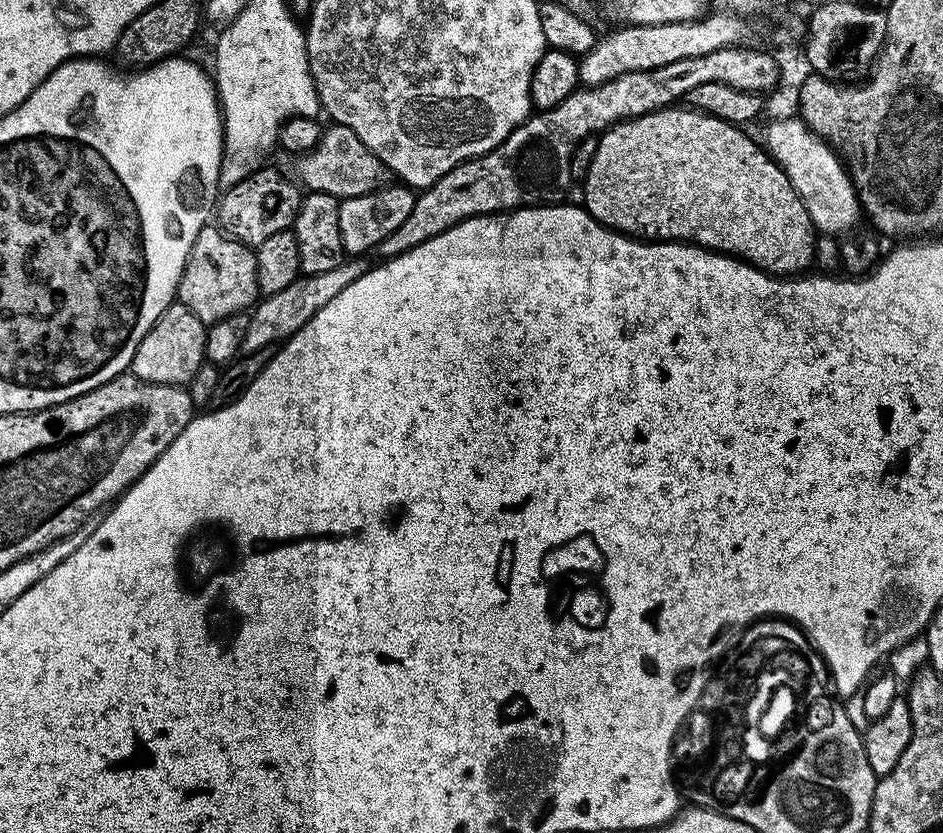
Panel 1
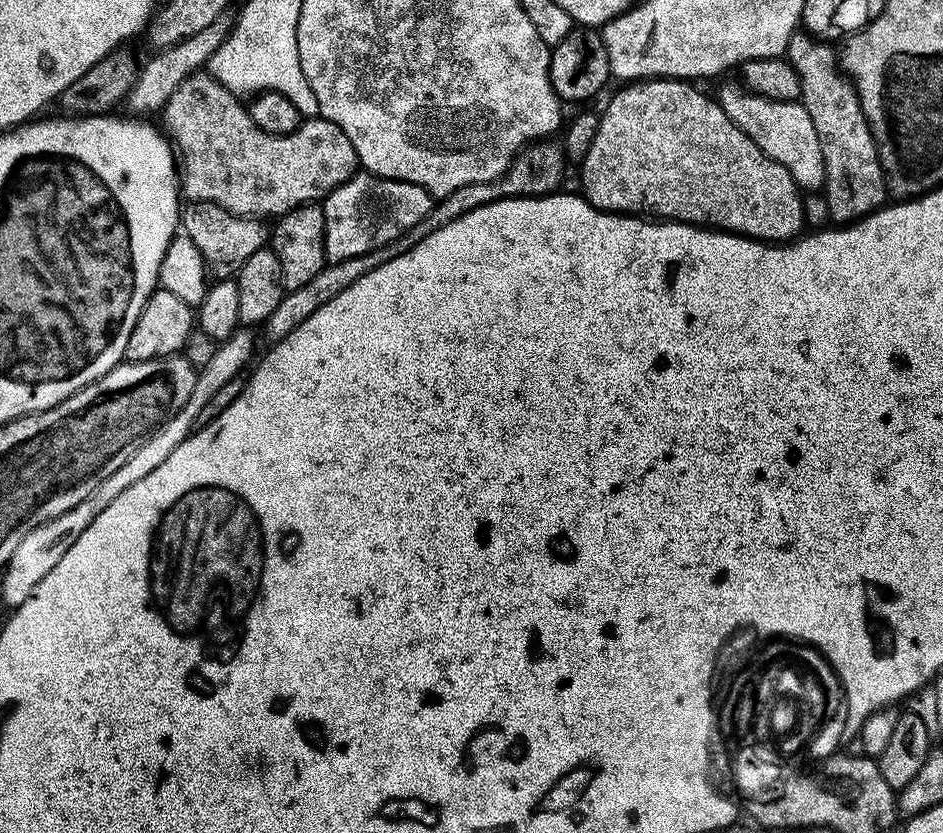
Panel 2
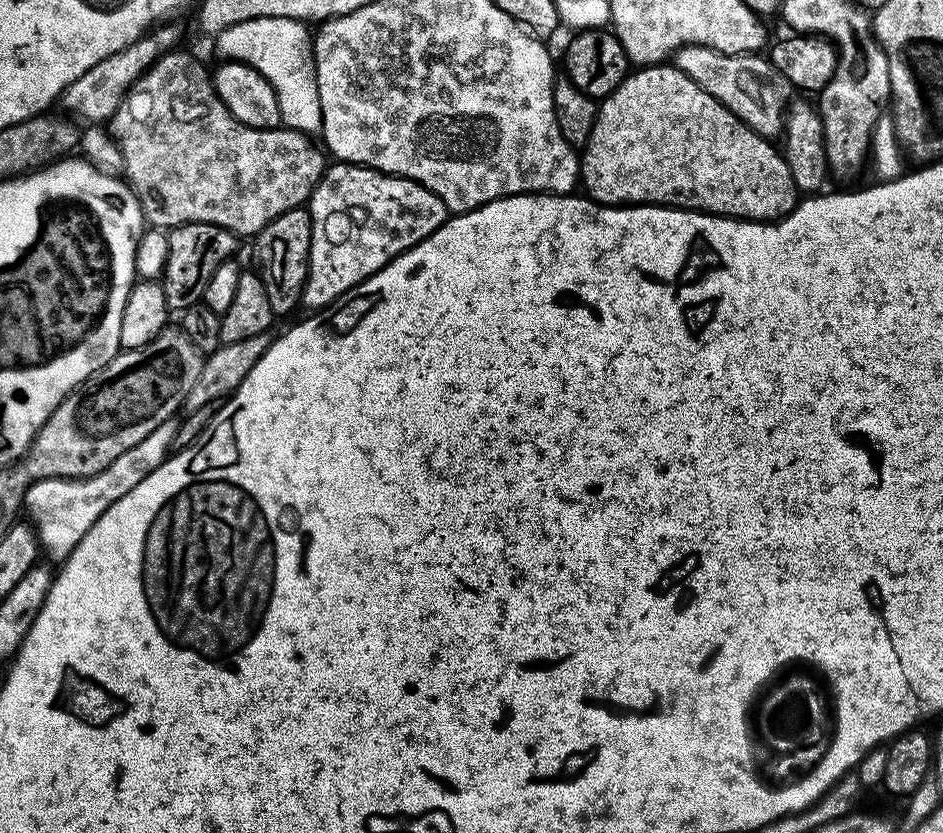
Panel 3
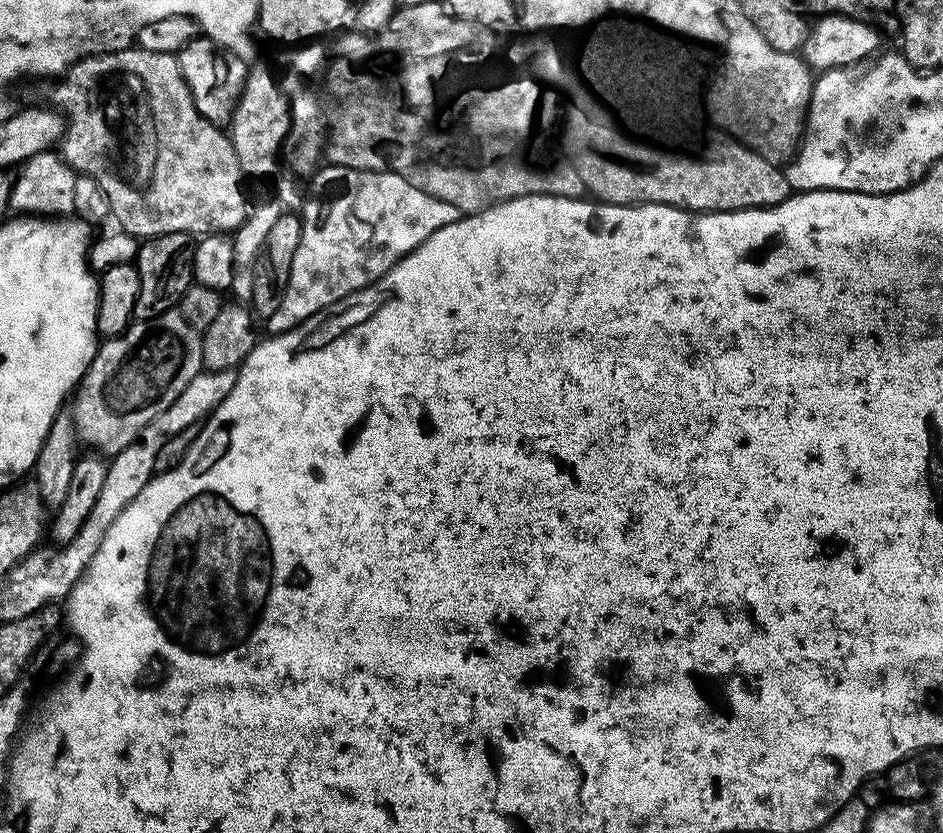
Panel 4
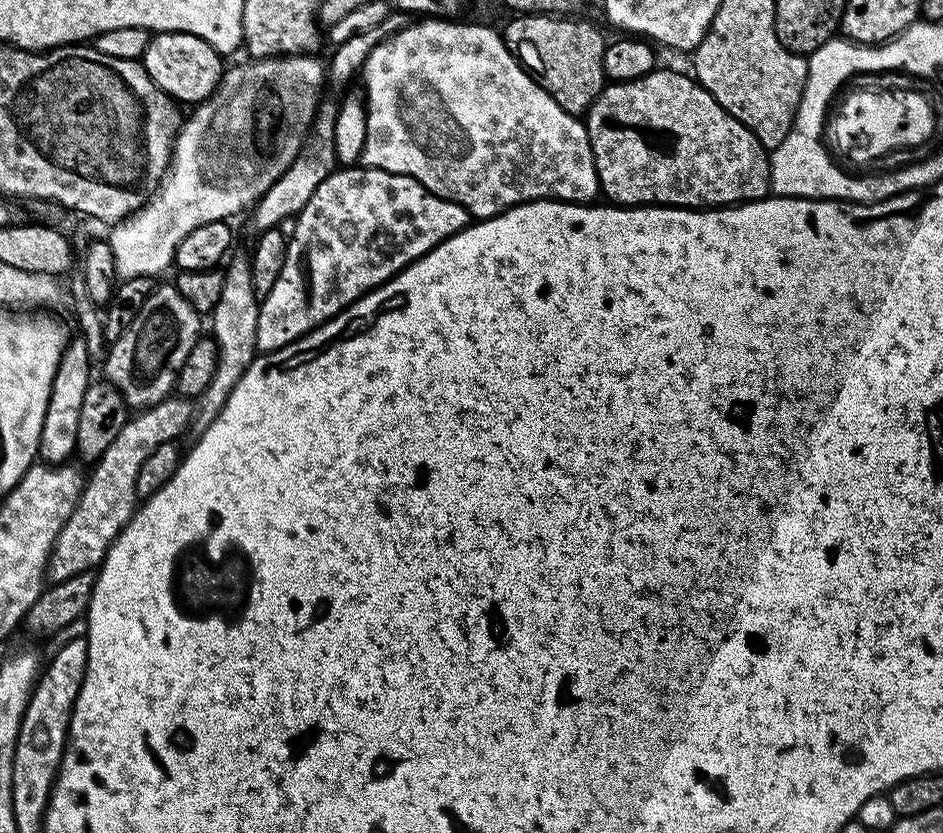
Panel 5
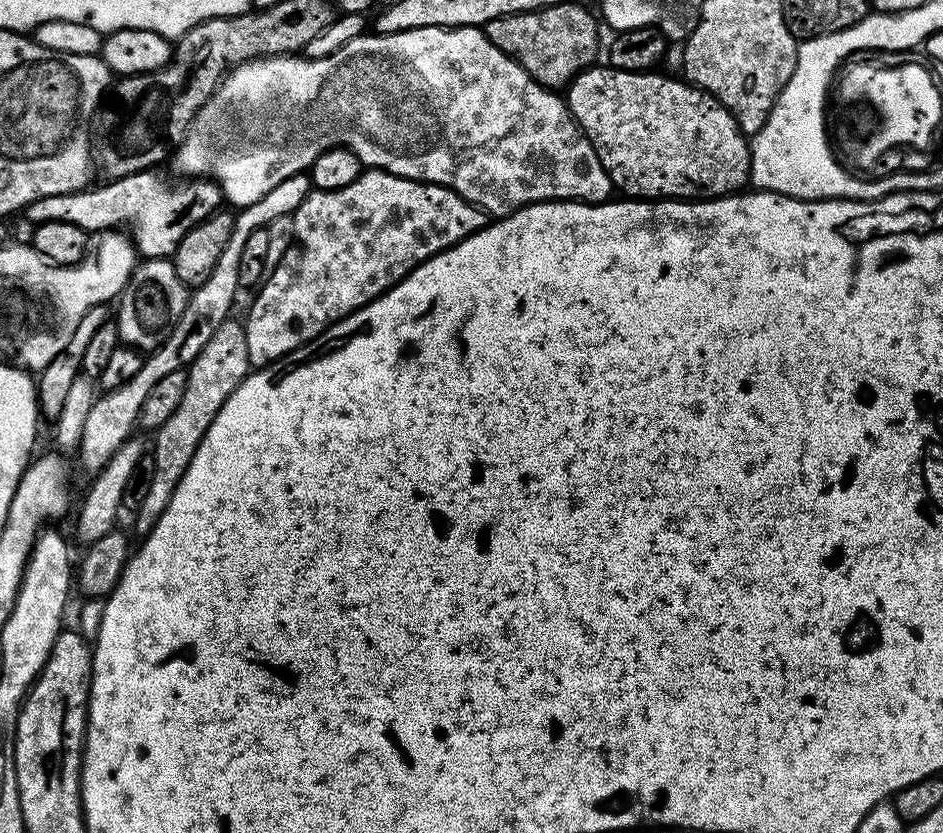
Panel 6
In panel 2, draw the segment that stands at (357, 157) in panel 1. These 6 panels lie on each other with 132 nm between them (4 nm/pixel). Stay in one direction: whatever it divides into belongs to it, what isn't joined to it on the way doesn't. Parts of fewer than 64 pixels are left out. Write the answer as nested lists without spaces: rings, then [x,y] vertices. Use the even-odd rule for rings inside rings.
[[[201,70],[193,73],[192,76],[186,77],[177,89],[174,90],[172,96],[169,98],[167,104],[162,109],[164,115],[163,127],[168,127],[167,135],[174,141],[175,147],[184,155],[184,164],[182,160],[182,192],[189,201],[199,202],[205,200],[214,204],[221,204],[223,208],[227,208],[229,213],[235,214],[240,218],[256,218],[252,216],[268,216],[271,212],[275,214],[283,214],[293,208],[300,207],[301,204],[319,201],[321,198],[328,195],[333,189],[339,189],[340,185],[345,184],[354,176],[352,164],[354,168],[354,152],[350,138],[346,138],[346,134],[342,134],[339,130],[334,130],[329,120],[323,118],[308,118],[301,123],[300,127],[293,130],[290,134],[279,136],[278,134],[266,134],[258,126],[254,126],[254,122],[250,118],[247,107],[242,103],[241,97],[236,93],[226,90],[218,83],[217,80],[212,79],[207,71]]]

